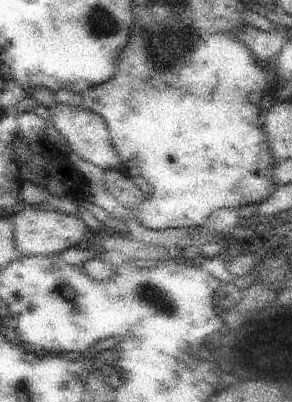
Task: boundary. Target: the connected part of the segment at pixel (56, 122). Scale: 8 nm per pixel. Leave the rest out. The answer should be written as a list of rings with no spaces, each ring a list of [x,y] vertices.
[[[56,103],[51,110],[52,129],[58,131],[67,142],[70,148],[69,152],[75,152],[82,160],[92,162],[96,166],[102,167],[105,171],[122,168],[123,164],[119,154],[112,142],[109,128],[106,121],[93,110],[82,107],[68,106],[62,103]]]

